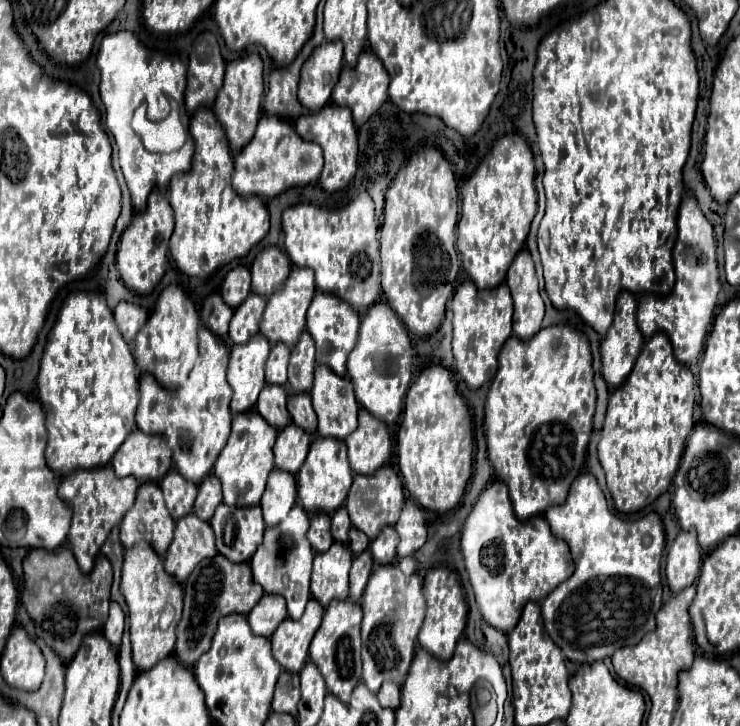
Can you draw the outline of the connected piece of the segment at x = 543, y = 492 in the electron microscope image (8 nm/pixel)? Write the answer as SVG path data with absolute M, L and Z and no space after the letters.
M557 324L539 330L531 340L511 336L499 352L499 370L485 402L487 456L495 476L509 488L519 520L543 516L547 506L563 504L571 482L583 472L595 414L595 386L589 342L577 330Z

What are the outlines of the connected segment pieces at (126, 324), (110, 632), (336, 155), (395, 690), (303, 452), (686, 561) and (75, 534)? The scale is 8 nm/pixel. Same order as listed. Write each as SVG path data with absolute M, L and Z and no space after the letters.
M121 302L115 308L115 322L117 322L117 328L123 334L123 338L127 342L133 342L137 332L141 330L141 326L147 322L147 312L137 304Z
M111 602L111 610L109 610L109 620L103 628L103 636L109 640L109 644L117 650L121 646L121 636L123 636L123 622L125 622L125 616L119 608L117 602Z
M327 104L323 110L319 112L309 112L303 114L297 122L295 122L295 132L307 140L307 142L315 142L323 148L323 156L325 156L325 166L319 178L319 186L333 194L337 190L343 190L353 178L355 178L355 170L357 170L357 154L359 154L359 146L357 146L357 128L351 122L351 110L343 110L341 106L335 104Z
M385 682L385 684L381 686L377 698L379 698L381 706L387 706L387 708L391 708L391 710L397 710L397 708L399 708L399 700L401 700L401 696L399 696L399 686L393 684L393 682Z
M289 424L287 428L279 430L279 436L273 448L275 468L285 470L295 476L307 458L309 444L311 444L311 434L303 432L295 424Z
M693 530L679 532L665 560L665 576L669 588L673 592L685 590L697 580L699 568L701 568L701 550L695 532Z
M111 466L103 468L89 468L89 470L75 470L65 476L59 484L59 498L63 498L71 506L71 528L69 528L69 542L73 556L83 574L89 574L95 564L95 556L103 546L109 532L121 522L125 512L135 504L139 482L131 476L117 478Z

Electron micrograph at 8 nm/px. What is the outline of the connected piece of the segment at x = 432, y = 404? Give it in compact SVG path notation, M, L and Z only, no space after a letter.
M429 366L411 384L405 398L403 422L397 432L397 458L399 458L399 470L403 474L405 488L425 510L443 514L453 510L459 504L473 470L473 430L471 430L469 408L463 402L463 398L457 394L451 372L447 368Z

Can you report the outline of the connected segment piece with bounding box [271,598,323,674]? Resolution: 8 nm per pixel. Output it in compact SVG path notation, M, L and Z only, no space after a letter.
M309 600L301 620L283 620L271 636L273 658L289 674L299 674L309 656L309 642L315 636L323 618L323 606L317 600Z

